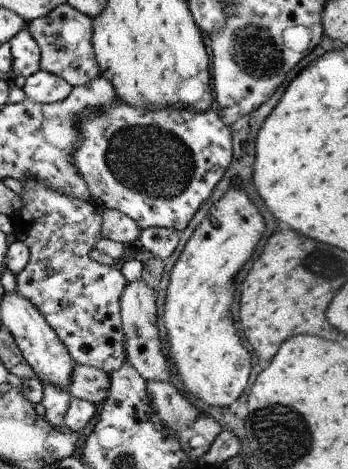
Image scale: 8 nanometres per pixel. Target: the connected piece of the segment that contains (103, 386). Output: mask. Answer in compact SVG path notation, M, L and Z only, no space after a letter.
M76 365L71 387L67 390L72 398L87 400L98 406L107 399L111 390L111 374L88 365Z

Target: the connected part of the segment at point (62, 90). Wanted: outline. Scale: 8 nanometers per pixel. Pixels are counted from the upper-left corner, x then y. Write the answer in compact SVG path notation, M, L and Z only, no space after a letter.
M42 68L30 75L23 86L28 100L41 105L62 102L73 90L74 87L63 77L46 72Z

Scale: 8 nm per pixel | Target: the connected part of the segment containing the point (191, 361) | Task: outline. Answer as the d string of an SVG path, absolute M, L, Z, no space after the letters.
M233 187L222 199L213 204L207 218L200 223L198 230L194 231L170 271L170 283L161 320L164 321L168 332L165 335L170 344L172 364L176 368L177 378L182 382L182 386L198 400L216 408L229 407L242 394L244 386L248 386L248 378L252 370L250 354L246 352L236 332L230 314L230 304L234 302L234 292L236 292L234 278L238 270L244 266L244 262L256 250L258 240L262 238L265 229L266 220L262 220L260 212L256 210L255 201L248 196L246 190Z

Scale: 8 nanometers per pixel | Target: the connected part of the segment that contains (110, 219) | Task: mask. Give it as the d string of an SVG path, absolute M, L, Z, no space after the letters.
M105 209L103 212L103 238L109 238L120 244L130 244L142 234L139 224L132 217L117 210Z

